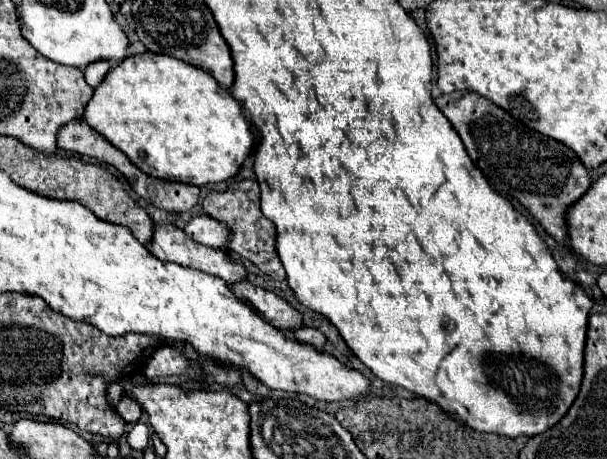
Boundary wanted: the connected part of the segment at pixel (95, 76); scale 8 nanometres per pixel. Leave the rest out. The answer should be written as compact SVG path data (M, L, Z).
M101 59L97 63L89 63L85 67L85 79L87 79L87 83L91 87L97 87L101 83L101 79L107 75L109 69L111 69L111 61L107 61L107 59Z

